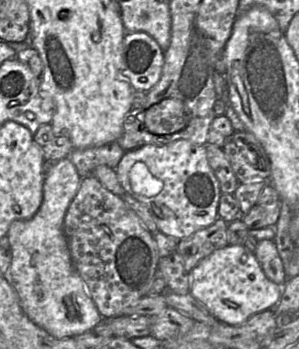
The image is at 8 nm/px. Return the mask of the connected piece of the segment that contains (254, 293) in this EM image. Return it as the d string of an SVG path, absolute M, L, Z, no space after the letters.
M228 244L202 259L189 272L189 284L189 293L203 304L218 321L233 326L243 324L258 312L274 308L282 294L282 286L266 277L254 252L244 245Z

